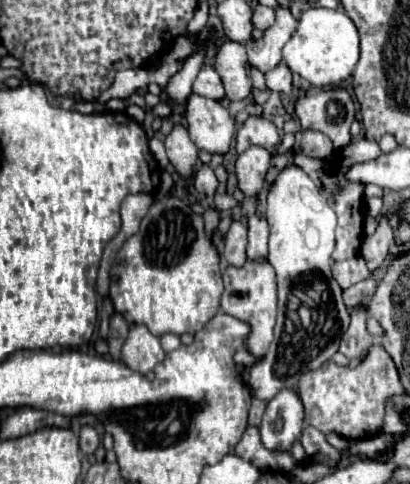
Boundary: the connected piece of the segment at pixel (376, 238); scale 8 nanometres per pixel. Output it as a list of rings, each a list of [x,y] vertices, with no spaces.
[[[376,229],[374,235],[362,241],[360,255],[366,259],[366,265],[370,271],[374,271],[388,255],[390,245],[394,243],[394,231],[392,229]]]

